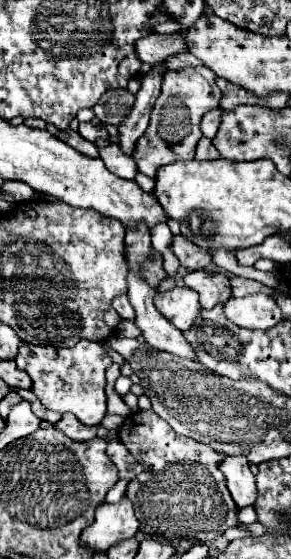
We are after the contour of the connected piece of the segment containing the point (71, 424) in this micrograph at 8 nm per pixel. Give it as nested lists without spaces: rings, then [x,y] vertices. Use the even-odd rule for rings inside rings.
[[[63,415],[61,421],[55,423],[55,427],[59,431],[63,431],[73,441],[91,441],[91,439],[95,439],[95,427],[83,427],[83,423],[79,423],[75,419],[75,415]]]

